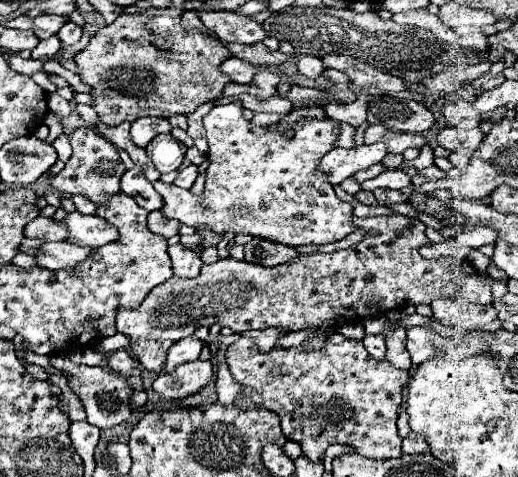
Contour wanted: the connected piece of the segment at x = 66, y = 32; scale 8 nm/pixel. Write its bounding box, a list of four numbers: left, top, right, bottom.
[58,21,82,45]

